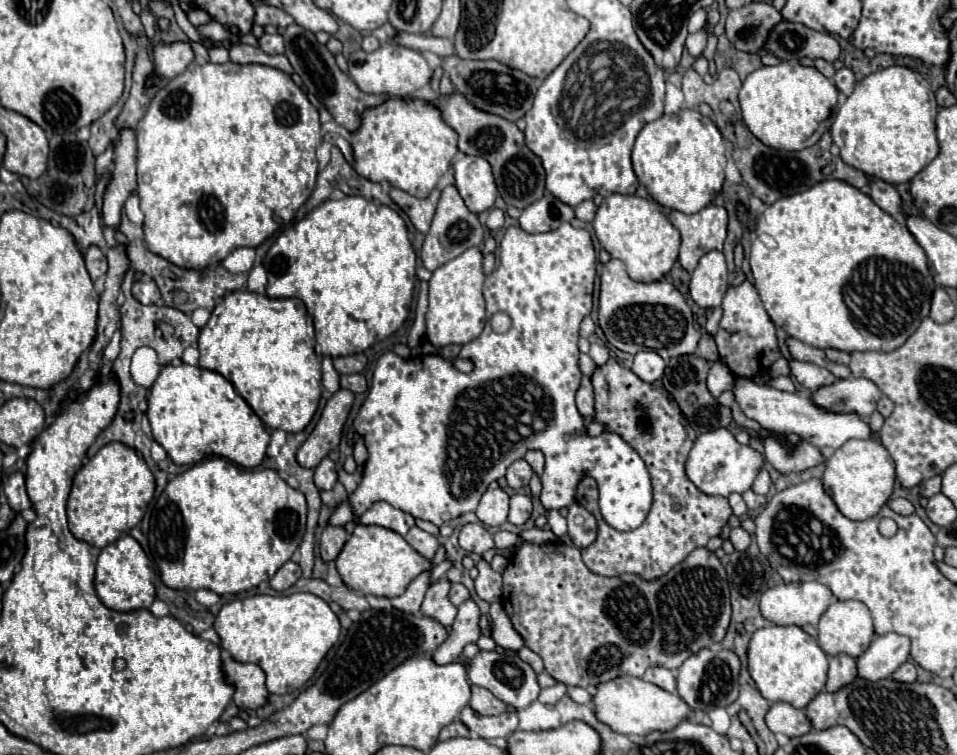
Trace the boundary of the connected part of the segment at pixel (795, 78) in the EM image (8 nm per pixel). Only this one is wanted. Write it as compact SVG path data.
M781 62L751 72L739 92L743 122L765 146L775 150L803 150L825 132L823 122L837 106L837 88L817 68Z

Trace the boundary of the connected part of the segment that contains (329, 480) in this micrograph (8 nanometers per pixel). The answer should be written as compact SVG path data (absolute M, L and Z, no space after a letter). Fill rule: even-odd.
M323 458L321 464L315 468L315 486L319 490L331 490L337 482L337 468L331 458Z

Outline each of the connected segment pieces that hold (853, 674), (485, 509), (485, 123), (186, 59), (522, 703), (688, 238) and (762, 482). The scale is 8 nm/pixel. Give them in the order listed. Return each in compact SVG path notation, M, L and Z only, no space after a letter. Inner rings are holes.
M831 656L829 658L829 676L825 684L825 692L837 692L843 686L851 684L857 678L857 668L855 668L855 658L851 656Z
M489 488L477 508L477 518L487 526L501 526L507 522L509 496L501 488Z
M453 92L449 98L441 98L441 102L443 118L459 134L459 150L469 156L481 156L491 164L497 192L509 206L523 210L543 196L545 172L541 160L525 146L525 136L513 122L501 120L501 116L487 112L477 112L477 108L473 108L465 96L457 96L457 92Z
M173 42L173 44L157 44L155 46L155 70L159 76L175 78L193 62L193 52L189 44Z
M479 652L469 664L469 680L475 686L487 688L495 698L499 698L501 702L505 702L515 710L521 710L529 706L533 700L537 700L541 690L537 684L537 676L527 662L523 662L517 656L497 654L497 652Z
M709 204L705 206L701 212L697 214L683 214L683 212L669 212L669 222L681 232L681 252L679 252L679 262L687 272L693 272L701 260L701 256L705 256L711 250L723 250L723 242L727 236L727 210L723 206L715 206Z
M761 468L759 474L757 474L757 478L755 478L755 482L753 482L753 490L755 490L757 494L767 494L767 492L769 492L769 486L771 486L769 472L767 472L765 468Z

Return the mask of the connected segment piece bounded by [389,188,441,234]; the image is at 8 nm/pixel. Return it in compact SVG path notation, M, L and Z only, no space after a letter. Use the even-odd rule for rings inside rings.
M391 188L389 196L411 218L413 226L419 232L423 232L423 234L429 232L429 226L433 222L433 216L435 216L435 210L437 210L437 202L439 202L439 196L441 196L439 188L435 188L429 194L429 198L423 198L423 200L415 198L415 196L399 190L399 188Z

